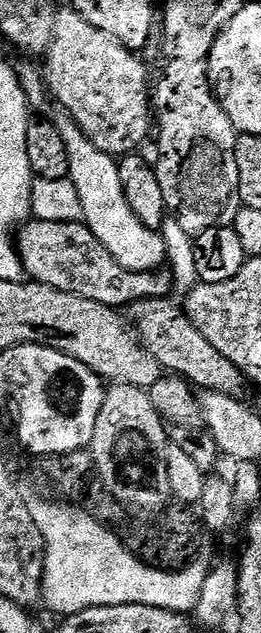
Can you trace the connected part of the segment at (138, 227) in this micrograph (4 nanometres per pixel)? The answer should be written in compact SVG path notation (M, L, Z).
M58 110L57 116L52 116L51 121L63 136L67 145L69 158L69 178L72 179L75 189L82 202L83 221L103 241L103 249L123 265L128 271L156 271L166 262L165 242L156 231L147 229L139 217L127 205L127 197L123 193L123 181L119 181L118 160L114 156L103 153L103 149L95 149L91 141L79 129L76 121L66 111Z

